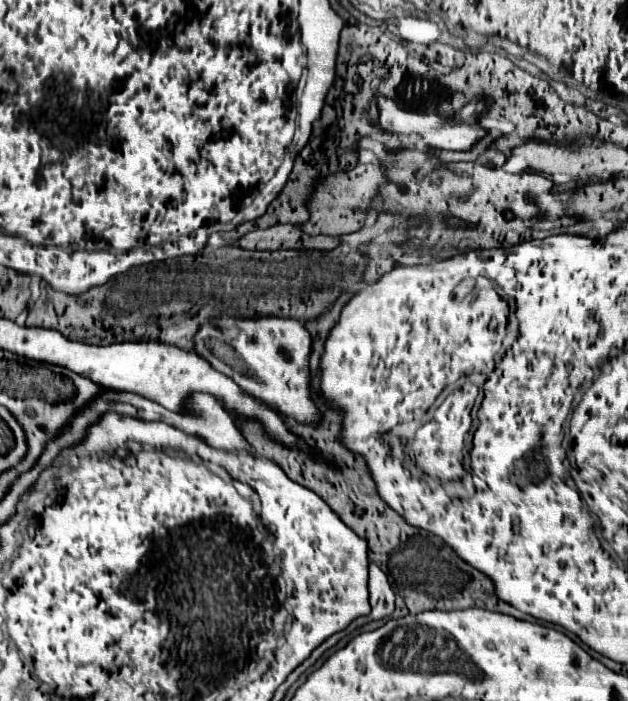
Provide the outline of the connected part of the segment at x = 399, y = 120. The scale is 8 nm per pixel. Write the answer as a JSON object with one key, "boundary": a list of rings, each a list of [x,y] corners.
{"boundary":[[[376,95],[376,109],[378,109],[378,119],[376,119],[376,125],[388,133],[388,147],[404,147],[398,137],[400,135],[410,135],[410,133],[416,133],[424,139],[424,147],[426,149],[438,149],[438,151],[470,151],[484,135],[486,135],[486,129],[478,123],[480,117],[484,113],[490,111],[490,105],[492,105],[492,99],[486,97],[486,95],[476,95],[472,97],[458,113],[454,115],[448,115],[448,117],[442,117],[438,113],[420,113],[420,111],[404,111],[404,109],[398,109],[394,105],[394,101],[390,101],[390,97],[384,97],[384,95]]]}

